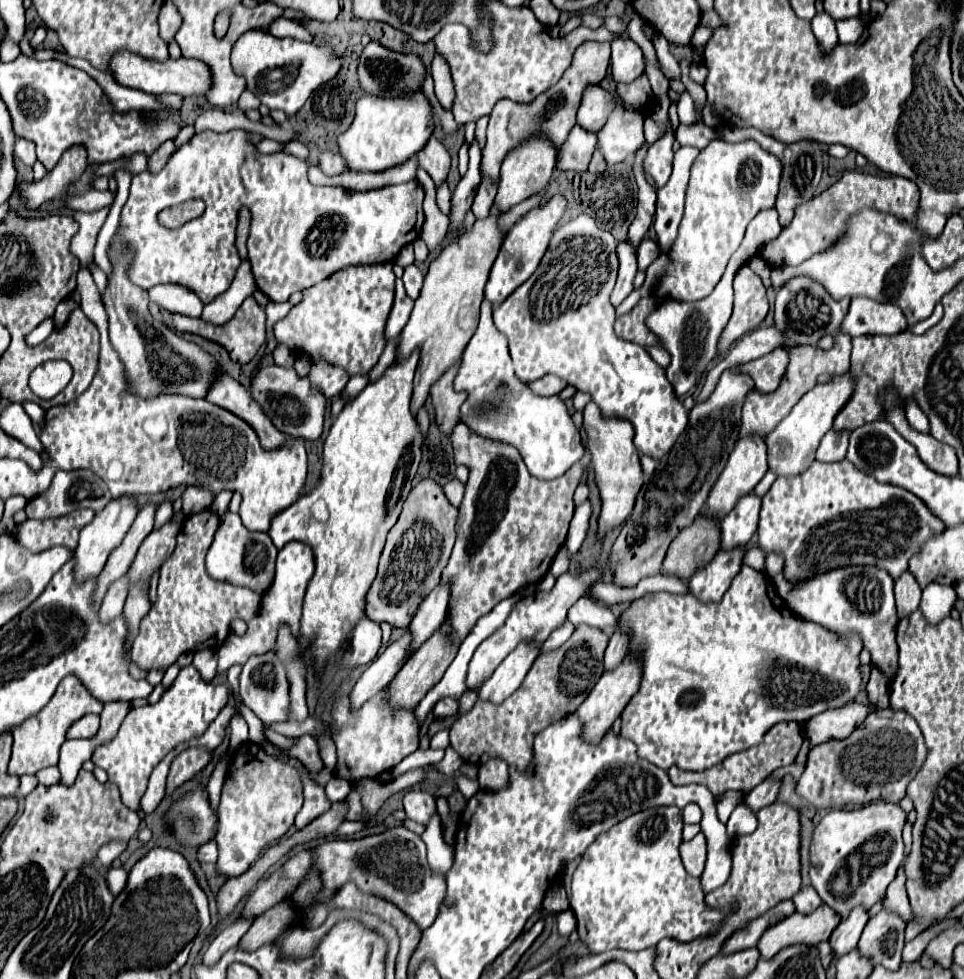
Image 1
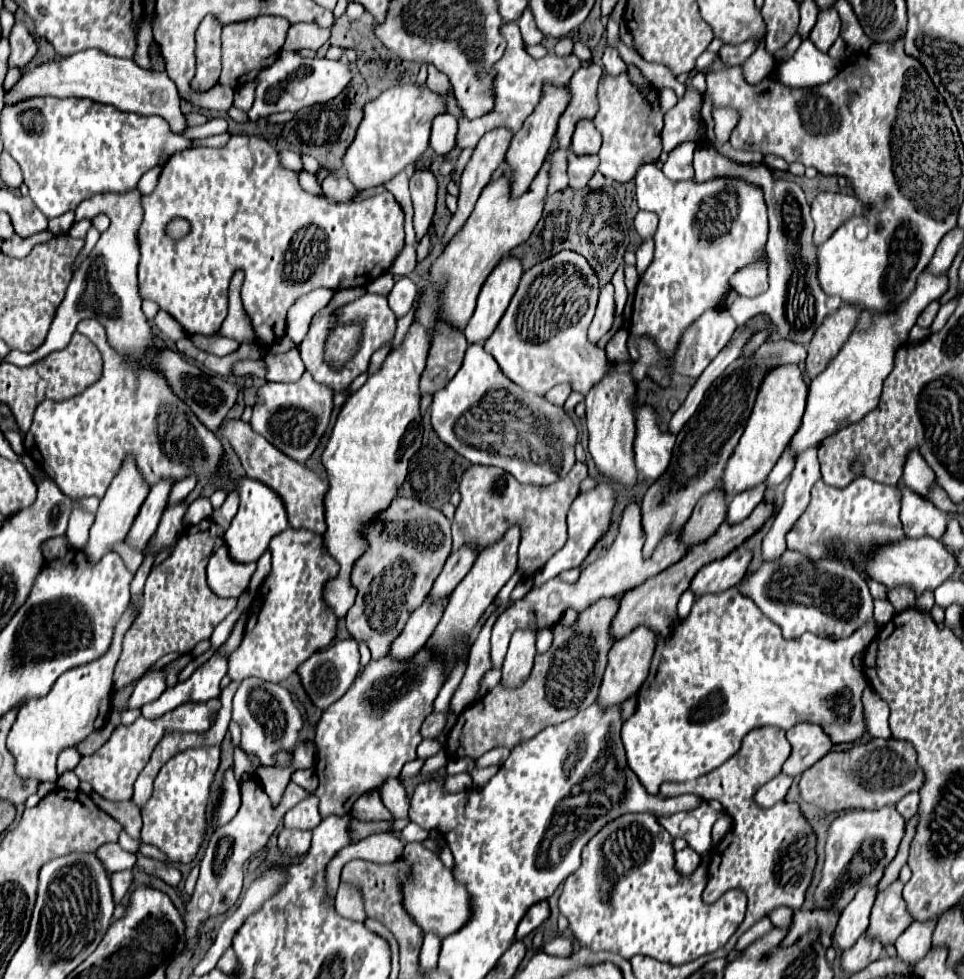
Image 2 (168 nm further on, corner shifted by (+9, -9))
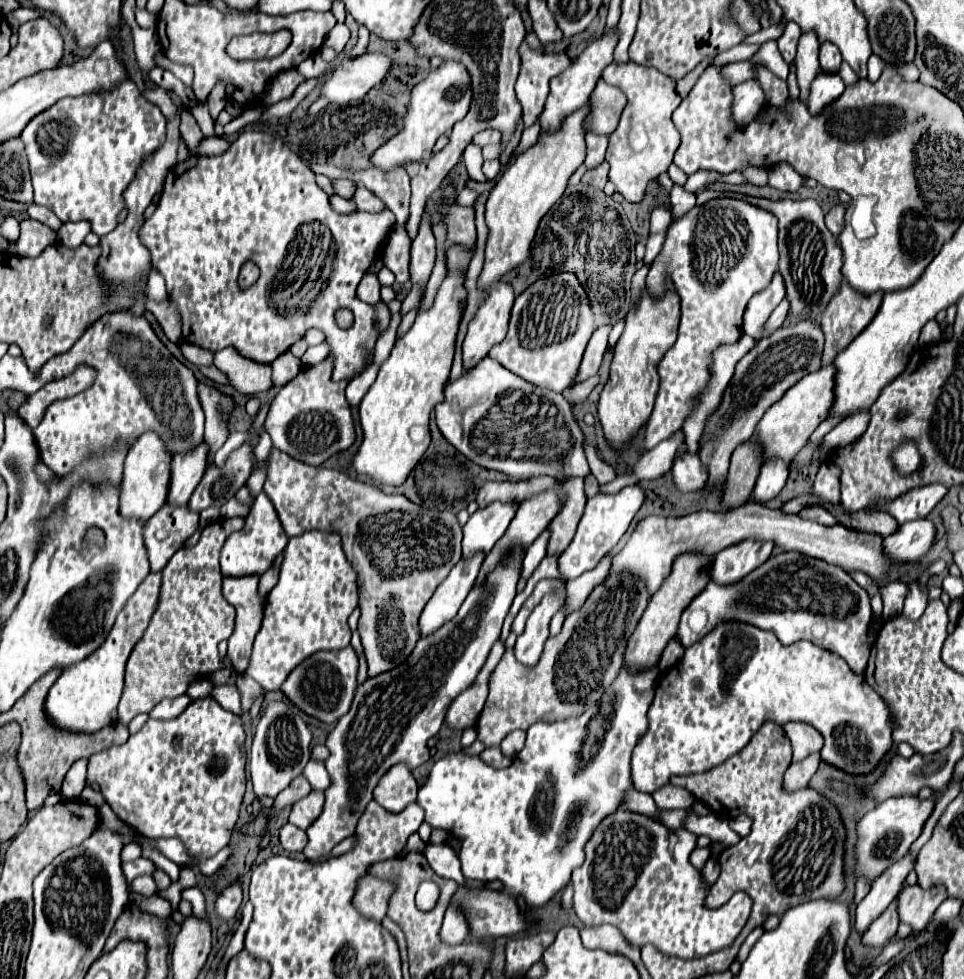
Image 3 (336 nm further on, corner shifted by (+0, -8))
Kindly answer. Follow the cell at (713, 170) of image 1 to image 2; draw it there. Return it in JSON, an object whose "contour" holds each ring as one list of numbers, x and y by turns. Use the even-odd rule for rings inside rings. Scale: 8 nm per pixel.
{"contour":[[654,163,650,165,644,165,640,167,638,175,636,175,636,201,638,201,638,207,640,209,646,209,646,211,654,211,658,217,660,217,660,225,654,233,654,259,652,263,648,265,648,269,644,271,644,275,640,275,640,281,638,281,638,287,636,287,636,299,634,299,634,313,632,313,632,319,630,319,630,339,628,339,628,353,632,357,632,361,638,361,638,349,636,349,636,341,640,337,650,337,654,341,654,345,658,347,658,353,660,353,660,361,650,365,650,369,646,371,646,375,658,383,660,387,668,387,670,385,670,367,674,363,674,353,676,353,676,347,684,335,684,331,692,325,692,321,698,321,698,317,706,311,706,309,720,309,722,303,724,303,724,297,726,297,726,291,730,291,730,277,738,271,738,269,744,269,746,265,762,259,766,255,766,239,768,239,768,219,766,219,766,203,764,203,764,197,762,197,762,191,752,187,752,185,746,185,742,181,736,181,736,179,726,179,726,177,720,177,720,179,712,179,712,181,706,181,706,183,696,183,694,179,690,181,684,181,684,183,674,183,670,179,666,179,666,175,662,171,656,169]]}

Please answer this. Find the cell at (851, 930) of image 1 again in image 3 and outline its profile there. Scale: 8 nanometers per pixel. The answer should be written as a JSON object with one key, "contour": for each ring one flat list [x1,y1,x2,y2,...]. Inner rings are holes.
{"contour":[[903,856,903,860,897,860,887,872,883,872,883,876,879,876,879,880,875,880,875,884,871,884,869,894,855,908,855,930,859,934,863,934,895,900,903,880,913,870,913,862,911,856]]}

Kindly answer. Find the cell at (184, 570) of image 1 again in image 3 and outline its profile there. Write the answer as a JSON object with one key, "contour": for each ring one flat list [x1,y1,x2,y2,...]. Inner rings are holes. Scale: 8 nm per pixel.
{"contour":[[223,518,211,522,195,546,181,548,163,568,163,582,157,608,139,644,135,644,125,670,125,688,119,702,119,720,129,724,137,714,151,712,165,698,185,694,197,676,219,670,221,658,217,644,233,632,235,608,221,594,219,554,229,534,241,530,243,518]]}

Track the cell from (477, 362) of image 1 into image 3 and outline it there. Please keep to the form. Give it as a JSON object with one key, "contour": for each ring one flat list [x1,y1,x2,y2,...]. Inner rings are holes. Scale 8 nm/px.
{"contour":[[485,356,477,366,469,368,455,382,445,388,445,400,435,406,435,418,441,434,471,462,505,472,513,480,529,480,535,476,587,476,589,464,585,456,585,436,579,422,573,418,567,400,547,388,535,388,523,378,515,376,497,360]]}

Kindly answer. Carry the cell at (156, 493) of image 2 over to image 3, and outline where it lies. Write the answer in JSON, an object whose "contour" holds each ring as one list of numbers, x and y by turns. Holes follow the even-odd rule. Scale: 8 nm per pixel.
{"contour":[[207,444,195,448,195,452,177,452,171,460,171,484,167,504,185,506,191,492,203,478,207,468]]}

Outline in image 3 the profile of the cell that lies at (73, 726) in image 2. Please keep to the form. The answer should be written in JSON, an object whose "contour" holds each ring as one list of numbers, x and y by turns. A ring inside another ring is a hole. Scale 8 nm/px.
{"contour":[[151,572,141,582,135,596,131,596,131,600,127,600,123,612,115,620,113,630,109,632,107,640,103,642,103,648,93,652,87,660,75,664,75,668,61,672,61,676,55,680,55,684,51,686,51,690,47,694,47,700,45,700,45,712,47,712,49,722,57,730,65,730,65,732,73,732,73,734,91,734,117,720,117,704,119,704,121,690,123,690,125,662,127,662,135,642,143,636,141,632,149,624,149,618,155,610,157,598,159,598,159,586,161,586,161,574]]}

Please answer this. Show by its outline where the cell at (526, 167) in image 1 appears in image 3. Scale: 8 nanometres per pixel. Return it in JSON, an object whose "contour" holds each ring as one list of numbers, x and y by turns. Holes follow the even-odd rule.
{"contour":[[613,28,613,30,607,30,599,40,595,40,593,44,589,44,589,46,585,48,585,52,575,60,575,64,573,64,571,68,567,68,563,74,555,76,555,78,549,82,549,84,551,84,551,92,549,92,549,96,547,96,545,108,543,108,541,118,539,118,539,122,541,122,541,132,555,132,571,112,575,112,575,110,579,110,579,108,583,108,583,106,587,104,589,94,593,92,597,80,601,78,603,68,613,62,615,36,617,36,615,28]]}

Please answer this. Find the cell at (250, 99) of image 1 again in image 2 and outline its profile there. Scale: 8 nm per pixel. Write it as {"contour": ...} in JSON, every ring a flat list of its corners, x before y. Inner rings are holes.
{"contour":[[250,81,246,85,240,85,236,91,234,91,234,105,242,111,248,111,254,103,254,89,256,89,258,81]]}

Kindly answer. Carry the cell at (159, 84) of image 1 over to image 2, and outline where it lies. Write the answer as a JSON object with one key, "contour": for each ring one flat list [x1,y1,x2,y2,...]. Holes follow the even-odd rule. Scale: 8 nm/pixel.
{"contour":[[90,49,90,51,80,51,72,57,64,57,58,61,50,61,44,65,34,67,32,71,24,71,20,81,6,93,4,97,4,105,14,105,18,101,30,99,30,97,86,97,86,99,94,99,98,103,106,103,112,105,120,111,134,111,140,115,160,115,168,121,172,133,181,135,187,127,184,115,180,110,180,99,178,99,178,91,174,81,164,73,164,71,144,71,142,67,138,67,134,61,130,59,120,59,120,57,110,57,98,49]]}

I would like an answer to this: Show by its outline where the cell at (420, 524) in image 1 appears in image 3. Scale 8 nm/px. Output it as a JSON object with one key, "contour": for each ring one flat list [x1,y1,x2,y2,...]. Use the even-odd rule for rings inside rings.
{"contour":[[271,448,271,454,265,462,265,474,267,478,263,492,275,504,279,520,289,536,297,536,315,528,323,528,325,532,337,532,341,536,347,560,357,572,361,608,359,634,369,662,369,676,377,676,379,672,387,672,399,666,411,654,415,642,419,640,417,620,427,600,433,596,435,588,447,578,451,568,461,560,463,532,455,514,449,510,439,512,417,506,403,494,385,494,379,488,353,480,339,470,307,466,277,448]]}

